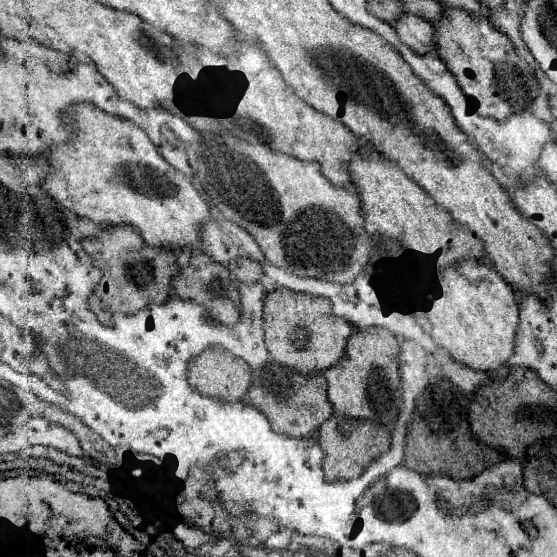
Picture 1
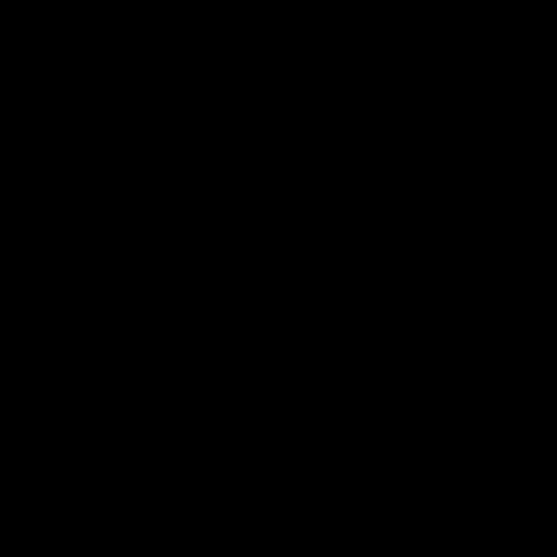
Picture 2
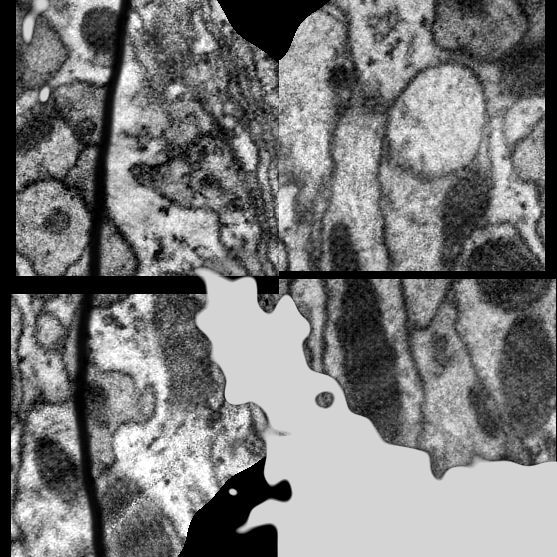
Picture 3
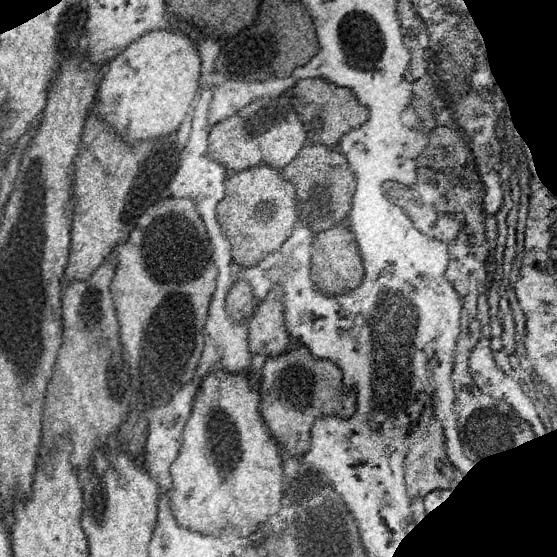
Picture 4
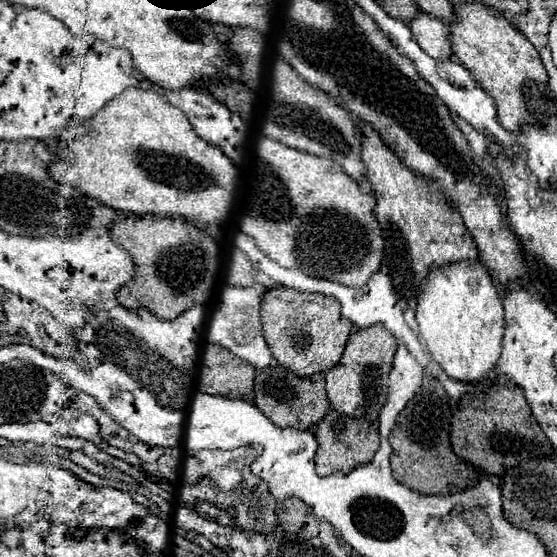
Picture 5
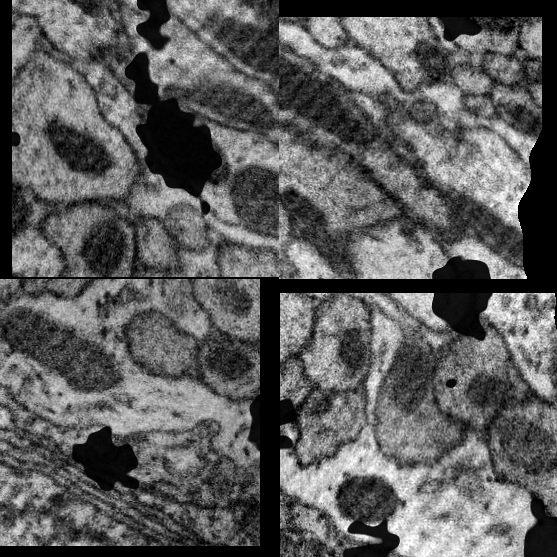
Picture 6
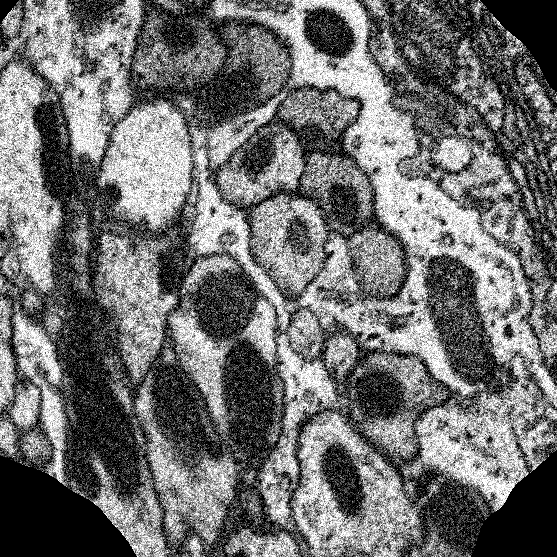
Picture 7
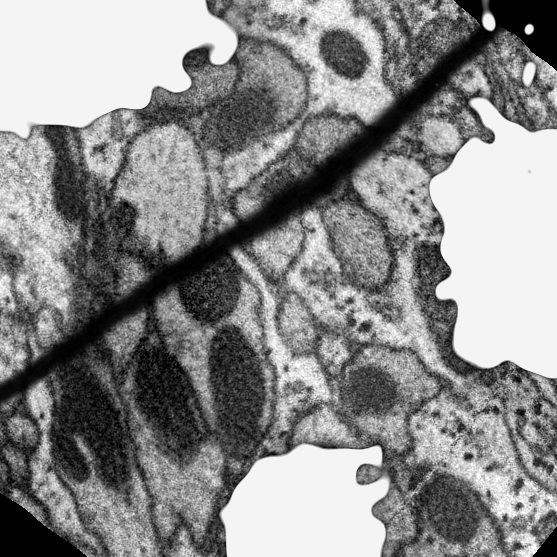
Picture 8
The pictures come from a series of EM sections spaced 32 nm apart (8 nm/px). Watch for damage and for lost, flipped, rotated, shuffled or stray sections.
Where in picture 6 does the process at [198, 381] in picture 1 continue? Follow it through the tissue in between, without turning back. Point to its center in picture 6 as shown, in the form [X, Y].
[156, 345]

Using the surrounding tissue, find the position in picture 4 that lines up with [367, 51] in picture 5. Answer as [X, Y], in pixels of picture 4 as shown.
[1, 318]

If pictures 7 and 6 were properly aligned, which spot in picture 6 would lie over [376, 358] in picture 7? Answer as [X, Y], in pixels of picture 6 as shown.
[125, 269]

